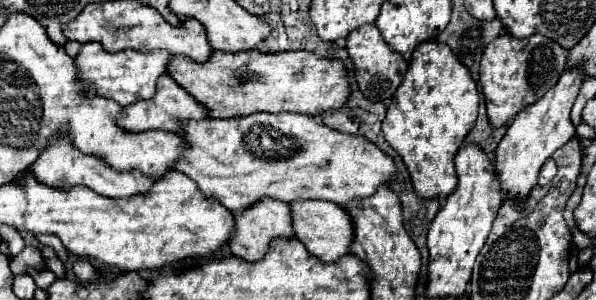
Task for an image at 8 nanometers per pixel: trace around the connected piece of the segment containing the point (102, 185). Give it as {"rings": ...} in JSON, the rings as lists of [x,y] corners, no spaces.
{"rings":[[[63,137],[63,141],[51,141],[51,145],[47,145],[47,149],[39,155],[39,161],[31,165],[31,171],[35,173],[35,177],[39,177],[39,181],[47,185],[71,187],[83,183],[95,193],[105,197],[115,197],[115,199],[129,197],[141,191],[147,193],[147,189],[153,185],[153,181],[147,181],[147,177],[139,177],[139,173],[115,173],[113,169],[107,169],[103,161],[95,161],[93,157],[87,157],[77,149],[71,149],[71,141],[67,141],[67,137]]]}

